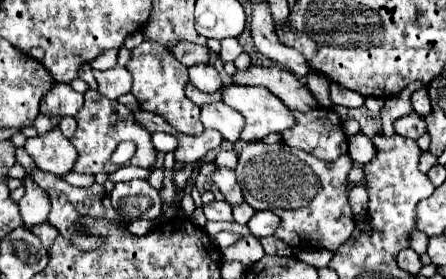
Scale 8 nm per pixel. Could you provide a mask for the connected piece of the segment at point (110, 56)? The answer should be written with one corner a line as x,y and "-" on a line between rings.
106,50
104,54
96,56
96,58
90,62
90,66
92,66
94,70
112,68
112,66
116,66
116,54
118,54
118,50

